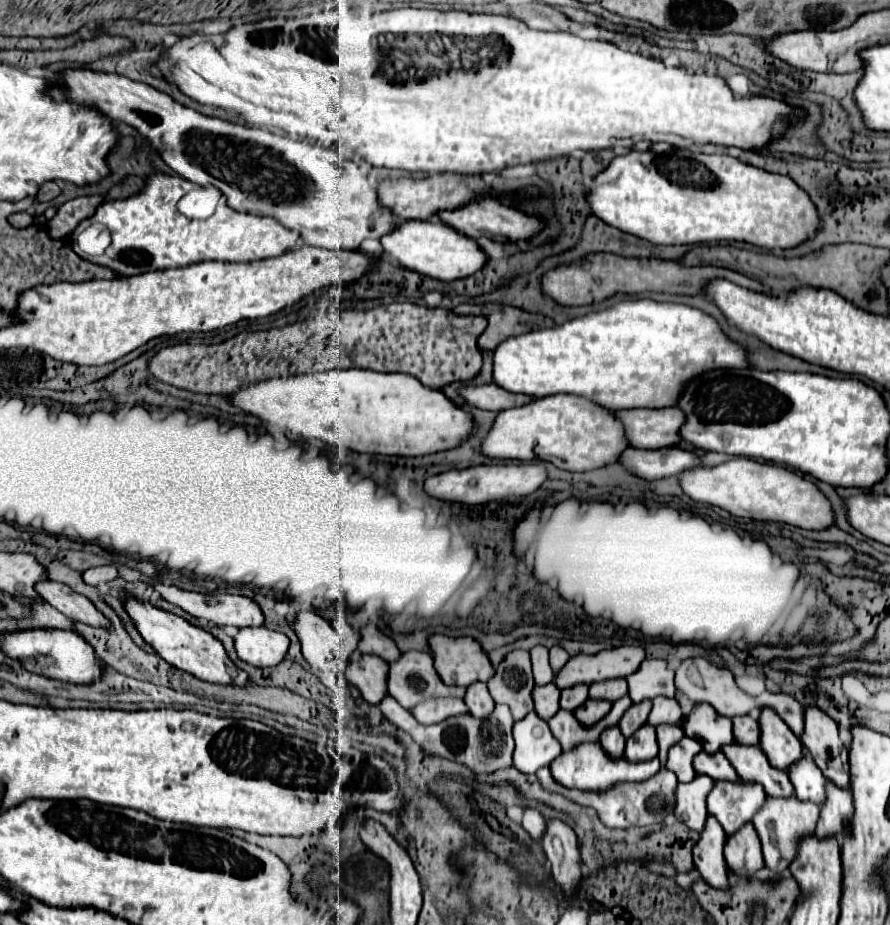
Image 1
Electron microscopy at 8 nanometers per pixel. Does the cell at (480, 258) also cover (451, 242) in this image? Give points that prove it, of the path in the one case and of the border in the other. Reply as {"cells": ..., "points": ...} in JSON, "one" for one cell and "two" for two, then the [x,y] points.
{"cells":"one","points":[[463,258]]}

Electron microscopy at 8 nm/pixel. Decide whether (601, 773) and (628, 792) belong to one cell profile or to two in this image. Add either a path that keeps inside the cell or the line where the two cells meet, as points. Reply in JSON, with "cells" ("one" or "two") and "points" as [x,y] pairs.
{"cells":"two","points":[[564,786],[568,789],[603,793],[622,783],[641,783],[642,781],[647,781],[654,777],[654,775],[657,775],[660,769]]}

